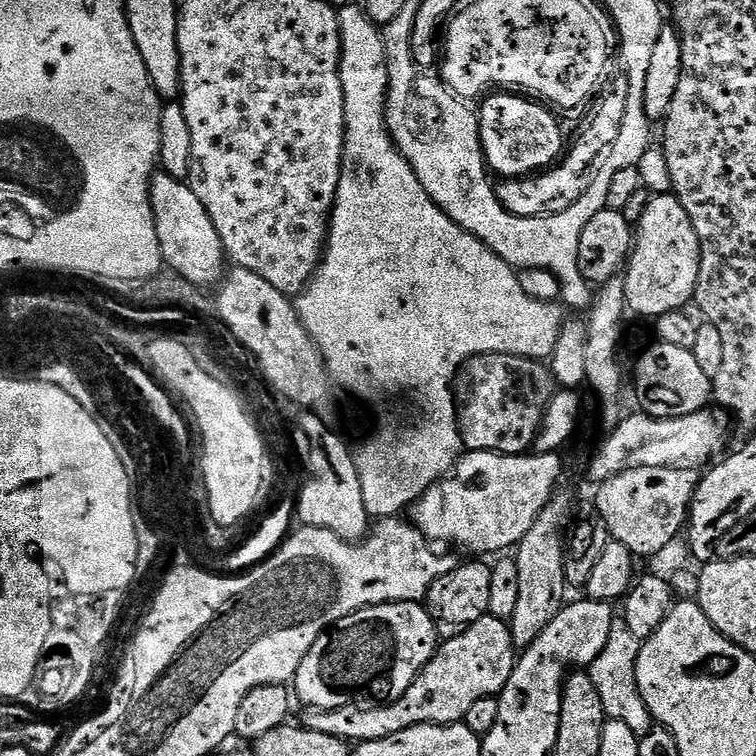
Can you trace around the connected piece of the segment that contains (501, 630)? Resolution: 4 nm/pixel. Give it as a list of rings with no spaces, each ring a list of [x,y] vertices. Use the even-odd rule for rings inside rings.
[[[483,616],[470,630],[444,640],[437,647],[434,658],[430,658],[402,698],[375,706],[348,704],[325,712],[308,710],[302,724],[310,732],[334,734],[349,742],[390,738],[423,724],[459,724],[474,702],[487,696],[499,697],[506,682],[510,682],[517,655],[511,627],[493,616]]]

